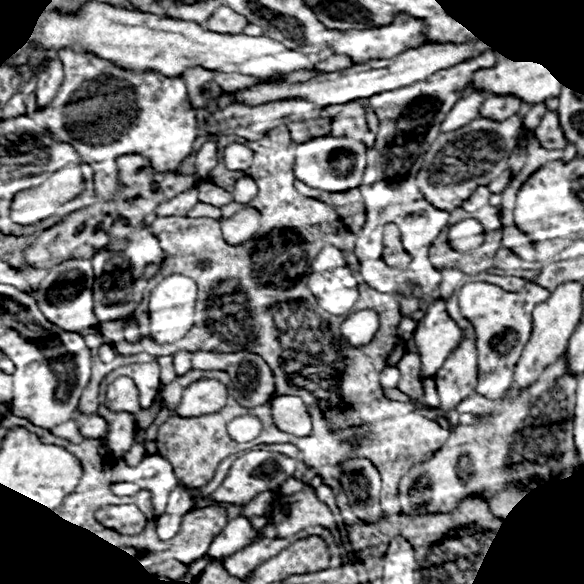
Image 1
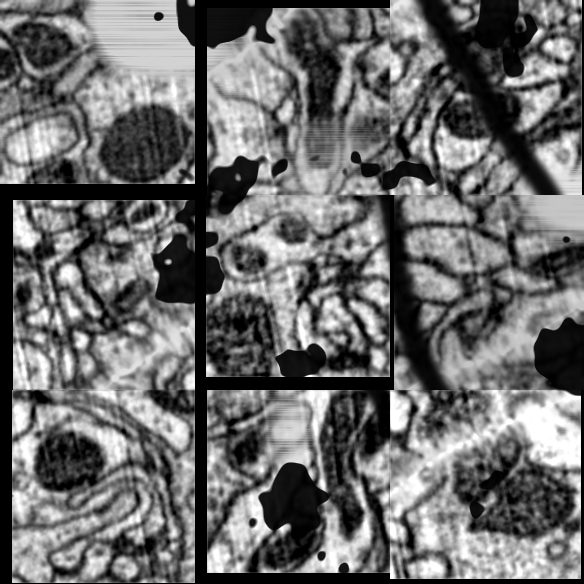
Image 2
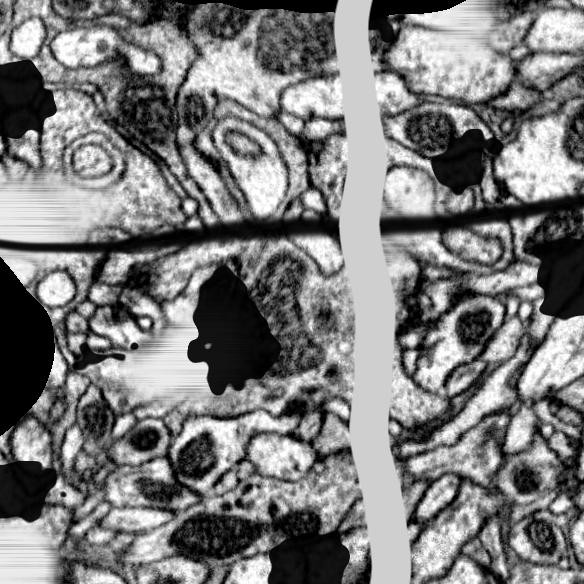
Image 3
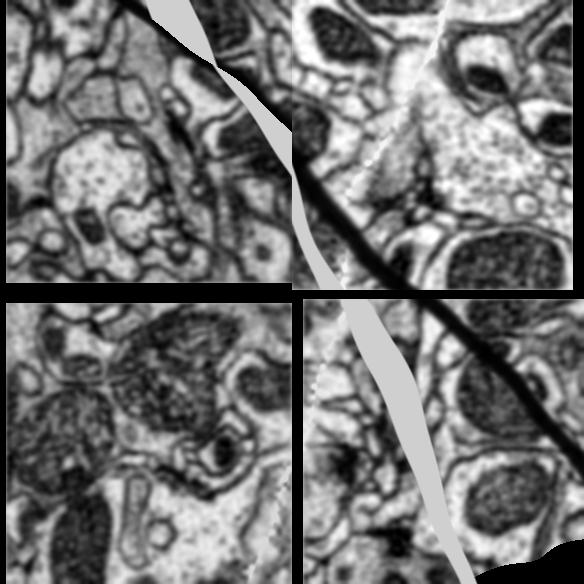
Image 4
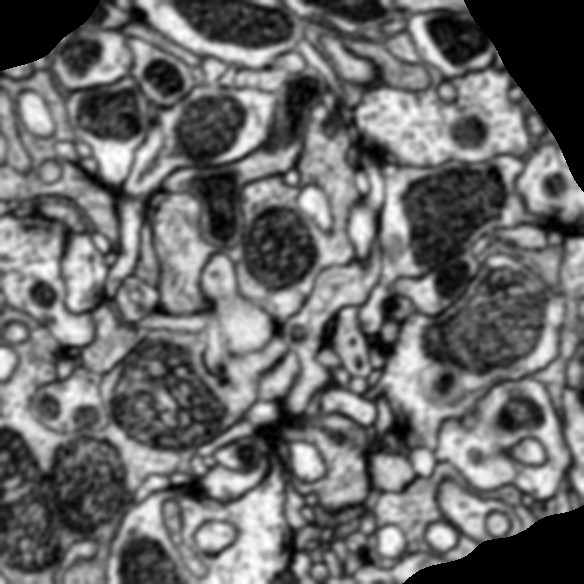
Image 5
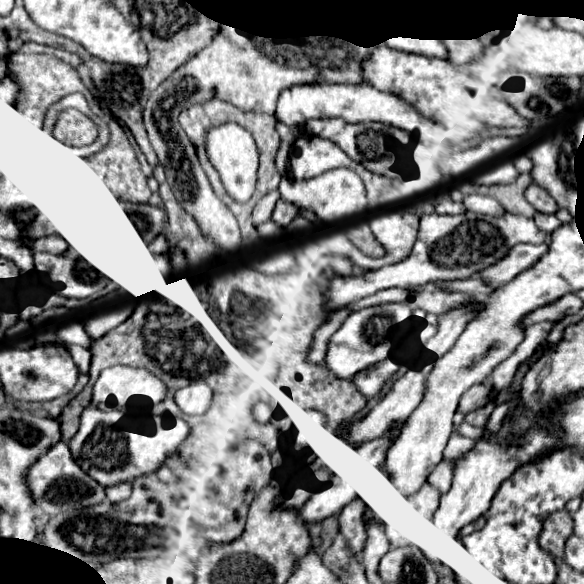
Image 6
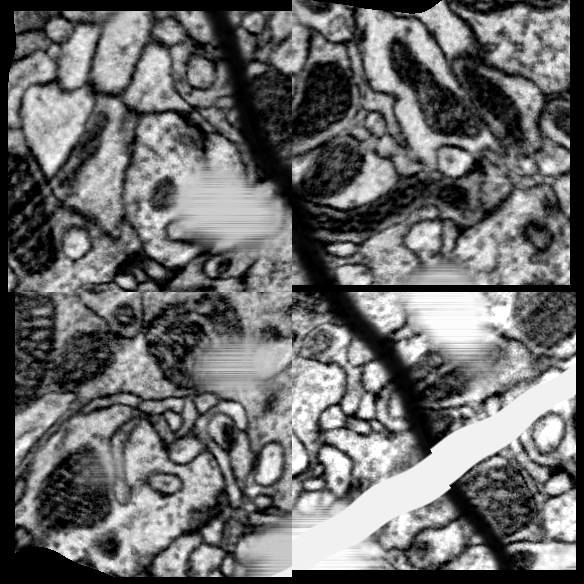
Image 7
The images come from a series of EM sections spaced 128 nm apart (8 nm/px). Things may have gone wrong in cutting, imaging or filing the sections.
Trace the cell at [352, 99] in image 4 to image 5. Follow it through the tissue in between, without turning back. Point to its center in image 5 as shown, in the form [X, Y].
[271, 80]

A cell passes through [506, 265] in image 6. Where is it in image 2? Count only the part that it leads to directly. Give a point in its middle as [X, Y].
[560, 48]

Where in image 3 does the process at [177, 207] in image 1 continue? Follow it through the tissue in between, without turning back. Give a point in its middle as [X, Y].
[285, 458]

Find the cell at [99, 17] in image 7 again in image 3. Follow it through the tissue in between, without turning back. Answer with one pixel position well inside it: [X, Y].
[506, 36]

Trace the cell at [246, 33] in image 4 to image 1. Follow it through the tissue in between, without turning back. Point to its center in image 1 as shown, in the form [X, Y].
[466, 107]

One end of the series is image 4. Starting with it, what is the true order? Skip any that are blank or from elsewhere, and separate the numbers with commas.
4, 5, 7, 2, 1, 6, 3

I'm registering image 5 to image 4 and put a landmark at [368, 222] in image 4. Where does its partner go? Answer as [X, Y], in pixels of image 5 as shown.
[322, 177]

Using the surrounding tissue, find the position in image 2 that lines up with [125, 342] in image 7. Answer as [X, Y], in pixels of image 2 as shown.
[233, 270]

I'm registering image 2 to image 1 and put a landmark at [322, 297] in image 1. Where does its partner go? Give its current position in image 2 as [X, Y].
[530, 437]

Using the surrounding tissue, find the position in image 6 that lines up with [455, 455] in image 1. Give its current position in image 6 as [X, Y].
[257, 96]

